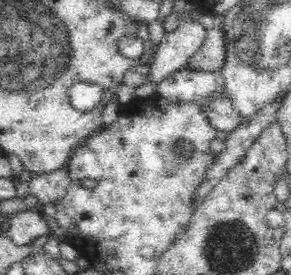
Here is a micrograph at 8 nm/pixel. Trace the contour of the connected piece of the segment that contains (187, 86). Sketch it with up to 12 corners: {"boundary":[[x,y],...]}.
{"boundary":[[182,68],[154,90],[173,102],[202,107],[223,91],[222,73]]}

